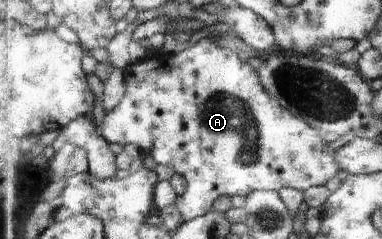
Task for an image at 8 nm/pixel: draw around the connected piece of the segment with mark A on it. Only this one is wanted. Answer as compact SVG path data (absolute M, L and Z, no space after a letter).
M199 42L171 58L165 54L151 58L151 62L141 62L127 70L127 78L129 92L119 108L107 116L103 134L109 142L143 146L145 152L155 156L158 164L173 168L175 173L187 179L188 190L178 200L181 222L208 215L214 210L215 202L225 194L249 196L255 190L283 190L289 186L309 190L317 184L327 184L343 170L337 162L337 152L327 148L327 140L319 130L291 114L275 96L271 96L263 86L259 72L249 62L243 62L237 52L215 42Z

